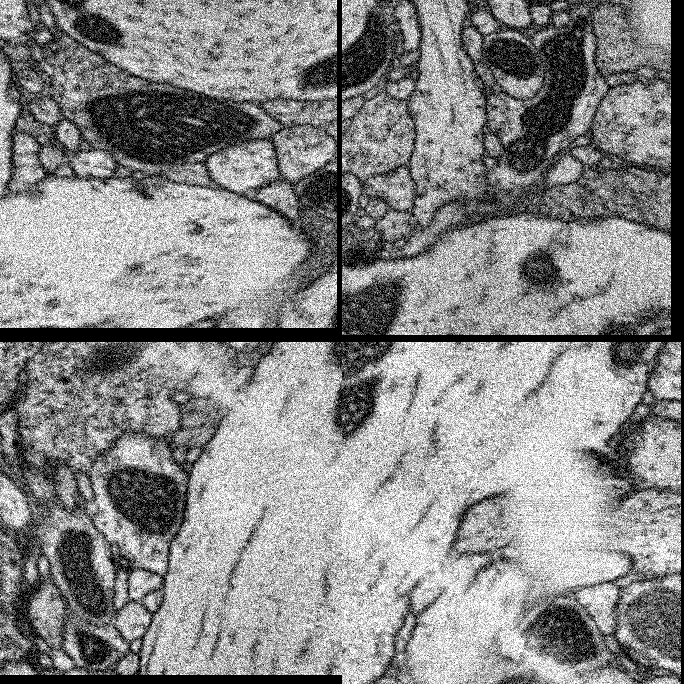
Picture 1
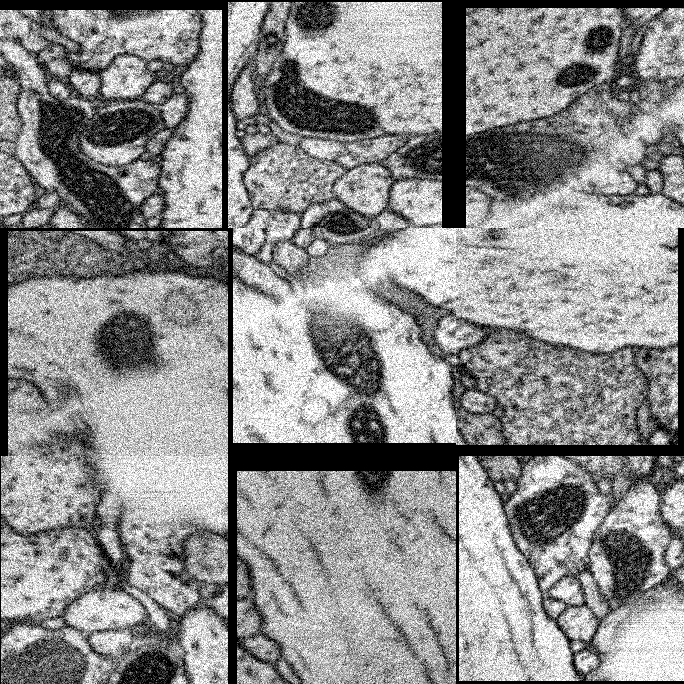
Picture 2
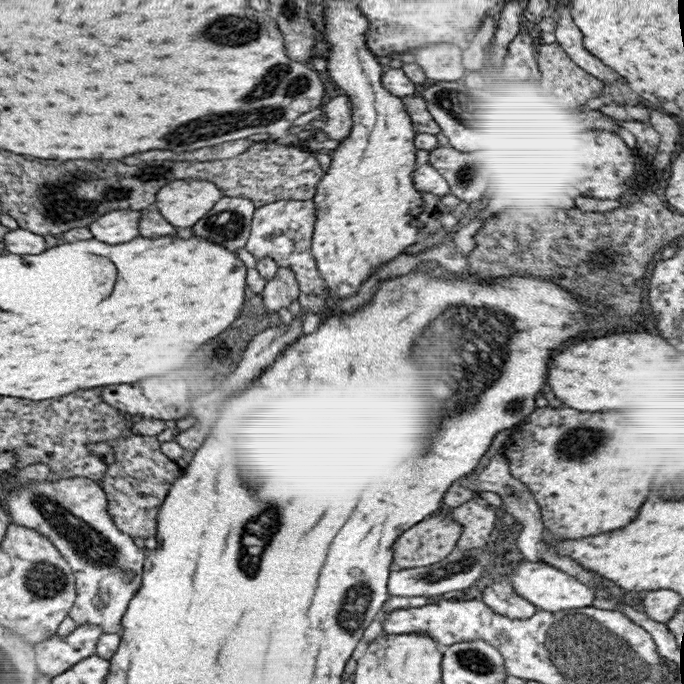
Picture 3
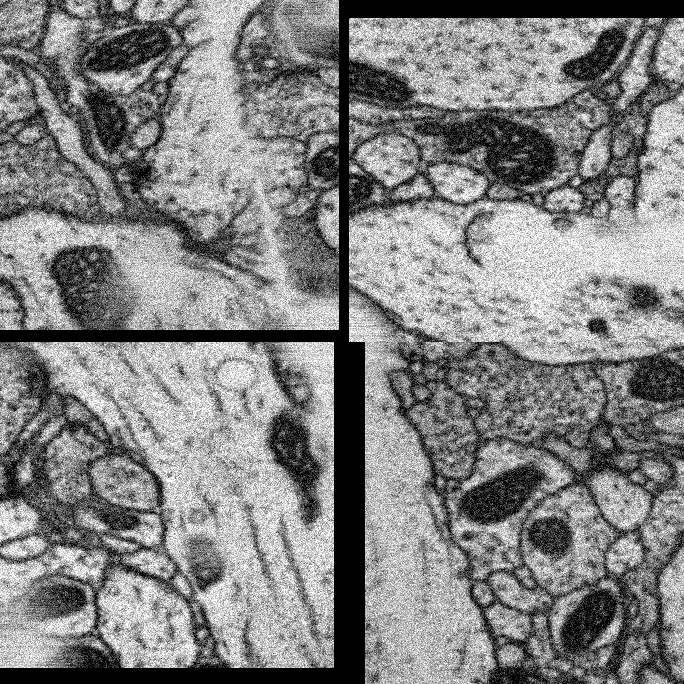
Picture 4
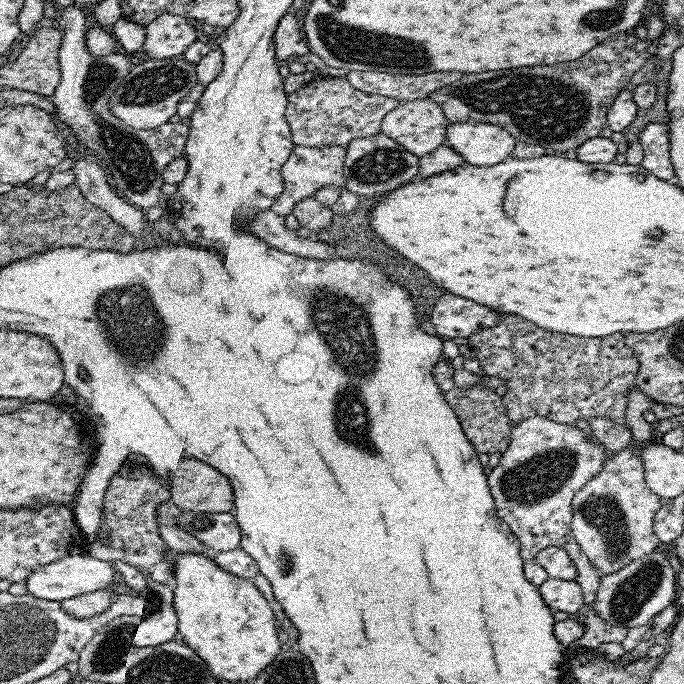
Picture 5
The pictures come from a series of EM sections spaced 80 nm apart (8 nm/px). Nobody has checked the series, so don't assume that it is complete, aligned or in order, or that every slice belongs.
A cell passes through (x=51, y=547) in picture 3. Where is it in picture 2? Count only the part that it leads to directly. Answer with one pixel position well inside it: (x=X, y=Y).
(x=626, y=555)

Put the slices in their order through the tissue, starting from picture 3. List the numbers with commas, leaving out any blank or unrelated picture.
3, 4, 5, 2, 1

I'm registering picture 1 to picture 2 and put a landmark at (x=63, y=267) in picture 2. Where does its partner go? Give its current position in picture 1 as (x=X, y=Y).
(x=587, y=213)

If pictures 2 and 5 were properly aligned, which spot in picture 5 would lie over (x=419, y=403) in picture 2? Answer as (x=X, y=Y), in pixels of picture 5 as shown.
(x=407, y=382)

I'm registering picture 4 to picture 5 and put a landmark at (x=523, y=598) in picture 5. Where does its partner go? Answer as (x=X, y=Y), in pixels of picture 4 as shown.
(x=468, y=621)

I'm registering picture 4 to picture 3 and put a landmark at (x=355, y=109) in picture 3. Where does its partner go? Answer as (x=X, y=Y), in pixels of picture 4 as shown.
(x=229, y=36)

